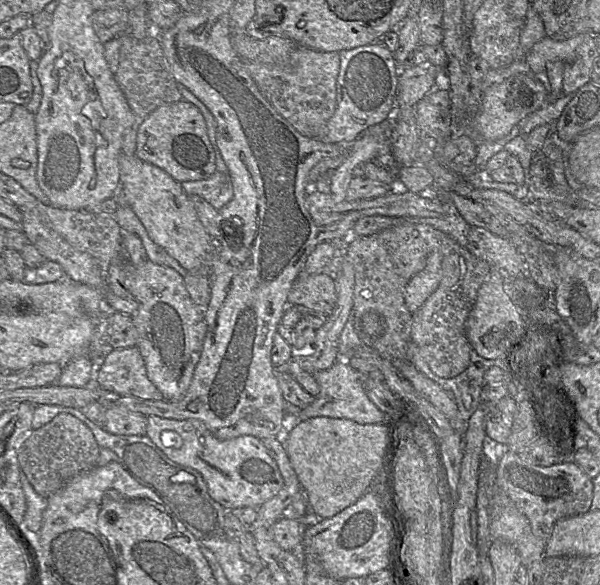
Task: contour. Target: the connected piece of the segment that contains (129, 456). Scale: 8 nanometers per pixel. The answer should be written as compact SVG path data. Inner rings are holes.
M39 405L33 416L32 428L34 430L41 428L60 413L69 413L84 422L92 431L99 447L113 451L118 457L118 462L132 477L141 485L153 490L198 540L224 536L224 516L227 510L210 497L206 482L198 471L170 460L147 435L111 434L95 425L76 408Z

